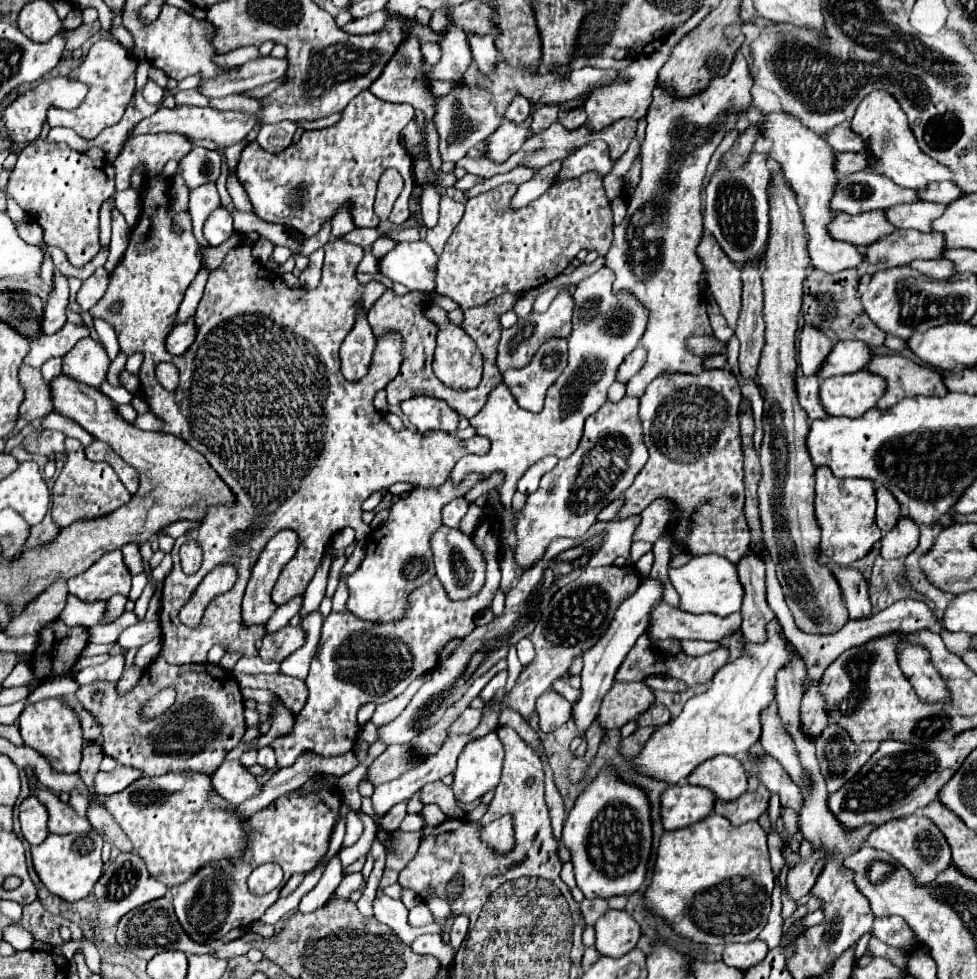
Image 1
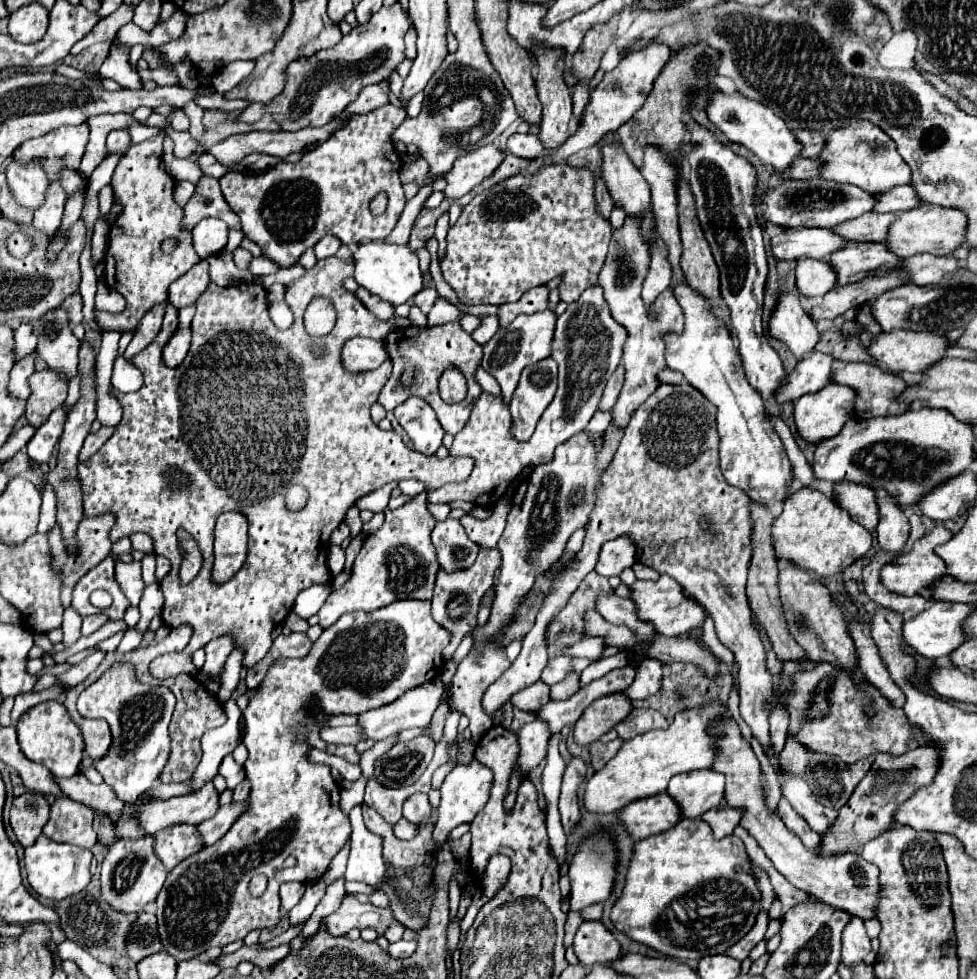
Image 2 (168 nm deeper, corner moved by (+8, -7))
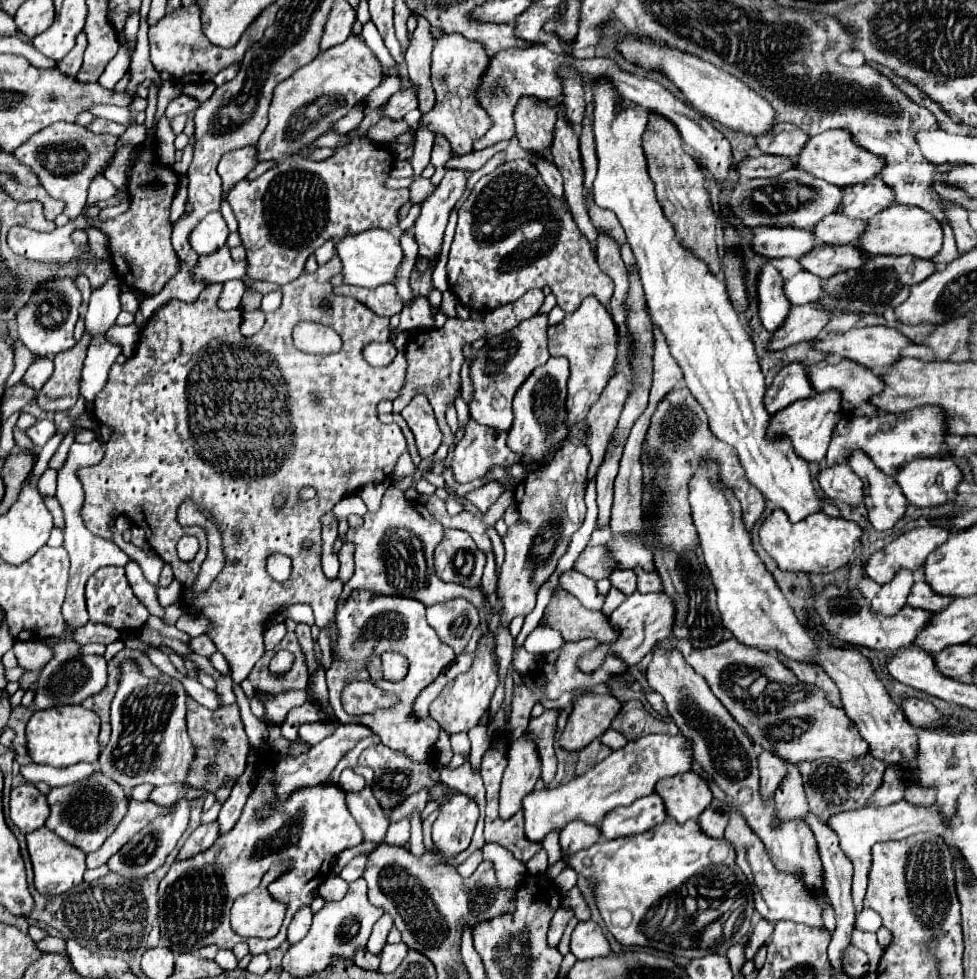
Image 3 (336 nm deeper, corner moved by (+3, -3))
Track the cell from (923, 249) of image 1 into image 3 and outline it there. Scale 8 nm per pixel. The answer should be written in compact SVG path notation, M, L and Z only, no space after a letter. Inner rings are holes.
M818 244L812 252L808 252L804 258L800 258L802 268L810 270L812 274L818 274L820 278L832 278L844 270L852 270L858 266L864 266L868 262L868 254L864 250L858 250L858 246L846 244L846 246L822 246Z

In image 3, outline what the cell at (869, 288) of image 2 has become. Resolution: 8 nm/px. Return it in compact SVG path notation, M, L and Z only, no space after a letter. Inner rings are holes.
M804 304L804 306L794 306L790 310L784 326L772 334L772 340L768 344L770 350L782 350L786 346L804 342L804 340L814 340L824 324L828 324L828 318L834 312L830 310L820 310L818 304Z

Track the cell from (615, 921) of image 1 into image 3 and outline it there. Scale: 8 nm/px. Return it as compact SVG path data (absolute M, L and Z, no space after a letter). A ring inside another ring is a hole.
M592 920L576 924L576 928L572 932L570 950L578 960L590 960L596 956L612 954L610 944L608 944L602 928Z

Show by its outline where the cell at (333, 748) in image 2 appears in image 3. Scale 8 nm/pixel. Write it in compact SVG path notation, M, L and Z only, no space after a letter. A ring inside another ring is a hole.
M374 744L370 748L366 748L360 758L358 758L360 766L370 766L374 770L374 784L372 784L372 792L376 794L376 798L380 800L382 808L386 810L386 814L400 804L400 800L408 798L412 792L420 790L420 788L428 788L434 792L434 800L438 800L442 796L442 788L438 786L438 782L432 782L428 776L430 770L430 762L416 762L410 756L406 756L404 752L392 750L384 744Z

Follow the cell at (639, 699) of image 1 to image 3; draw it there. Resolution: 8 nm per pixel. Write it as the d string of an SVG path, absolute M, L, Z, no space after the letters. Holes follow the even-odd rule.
M610 694L582 696L568 716L568 724L562 732L560 744L566 750L582 750L584 746L588 746L588 742L596 740L610 728L620 708L622 702Z

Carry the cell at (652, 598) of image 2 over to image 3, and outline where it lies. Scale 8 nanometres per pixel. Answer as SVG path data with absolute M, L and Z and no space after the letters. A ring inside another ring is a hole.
M638 590L634 594L630 594L612 614L610 614L610 622L612 626L620 628L620 642L616 644L602 644L600 648L596 648L594 652L590 652L588 656L584 656L580 660L580 670L584 672L592 672L596 670L606 652L618 652L620 658L624 662L628 662L628 666L638 664L654 646L656 640L660 638L668 638L674 632L674 622L676 622L676 604L672 600L672 596L668 596L666 592L654 592L654 594L640 594Z

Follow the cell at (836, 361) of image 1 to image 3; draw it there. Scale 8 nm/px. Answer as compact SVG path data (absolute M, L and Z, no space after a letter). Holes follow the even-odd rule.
M790 362L776 374L774 382L766 390L766 408L770 414L776 414L778 410L786 408L788 404L808 398L812 394L814 394L814 388L808 380L806 364Z

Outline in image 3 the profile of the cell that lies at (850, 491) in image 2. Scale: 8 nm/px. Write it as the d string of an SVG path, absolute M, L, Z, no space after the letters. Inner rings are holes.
M848 464L822 468L818 474L818 482L826 498L832 502L842 502L852 508L864 502L862 480L848 468Z

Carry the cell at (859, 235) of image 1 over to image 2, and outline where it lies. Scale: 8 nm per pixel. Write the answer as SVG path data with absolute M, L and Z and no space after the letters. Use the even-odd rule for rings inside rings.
M801 228L801 230L787 230L771 238L771 252L777 260L799 260L799 258L815 258L825 260L835 250L853 244L843 242L831 230L821 228Z

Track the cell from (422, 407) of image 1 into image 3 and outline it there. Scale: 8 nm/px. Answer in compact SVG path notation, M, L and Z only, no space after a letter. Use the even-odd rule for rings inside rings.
M424 394L414 396L412 402L402 410L402 418L414 432L418 454L422 458L430 458L442 442L442 432L436 424L434 410L432 410L428 398Z

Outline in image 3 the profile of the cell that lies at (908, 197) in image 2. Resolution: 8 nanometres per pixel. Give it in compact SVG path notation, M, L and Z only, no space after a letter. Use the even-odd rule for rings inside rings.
M872 178L872 182L844 188L844 202L840 204L840 214L858 220L870 220L894 202L896 194L892 186L888 186L880 178Z

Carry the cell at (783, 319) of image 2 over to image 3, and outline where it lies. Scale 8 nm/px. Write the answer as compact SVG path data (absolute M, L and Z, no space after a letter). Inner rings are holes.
M770 262L762 268L762 274L760 274L758 300L760 300L758 310L760 310L762 326L768 332L776 332L788 318L792 304L784 294L784 278Z

